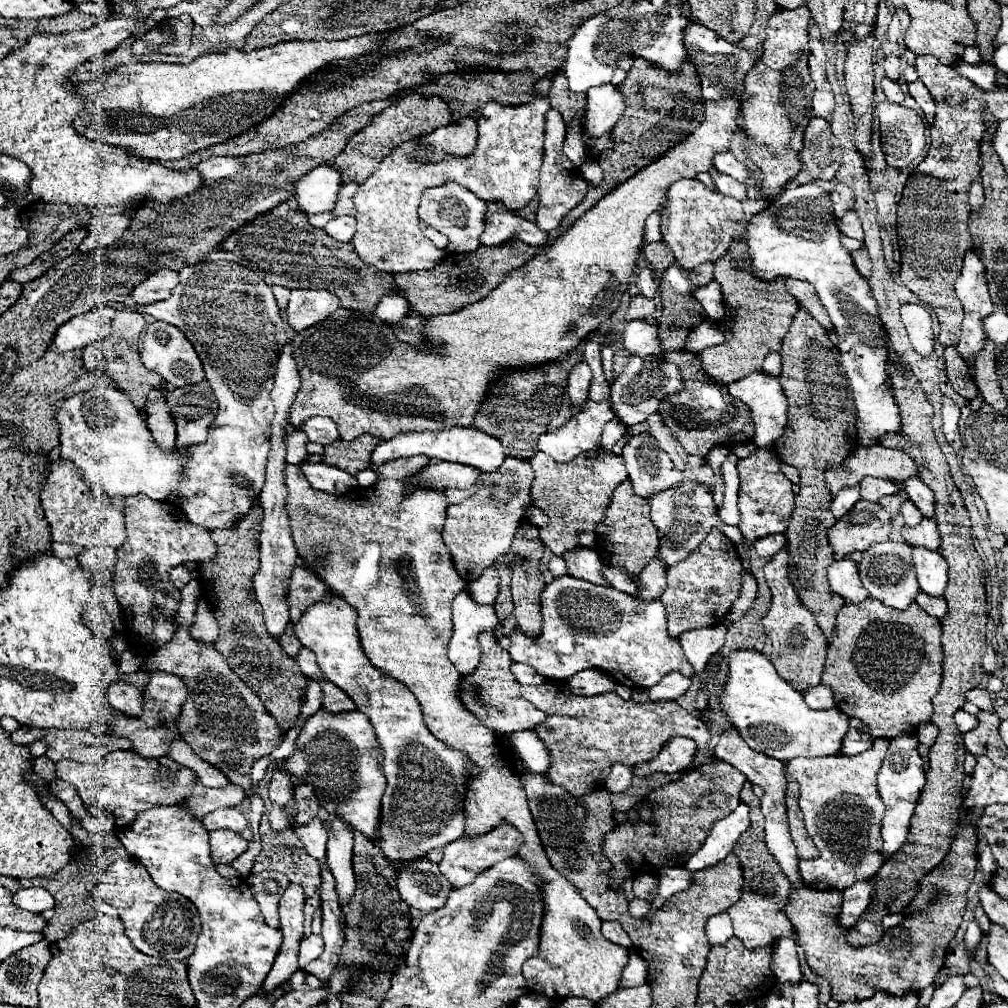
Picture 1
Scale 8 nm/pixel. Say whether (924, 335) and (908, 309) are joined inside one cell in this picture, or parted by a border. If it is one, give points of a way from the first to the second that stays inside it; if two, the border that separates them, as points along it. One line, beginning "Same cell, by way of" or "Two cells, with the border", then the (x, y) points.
Same cell, by way of (917, 323)

